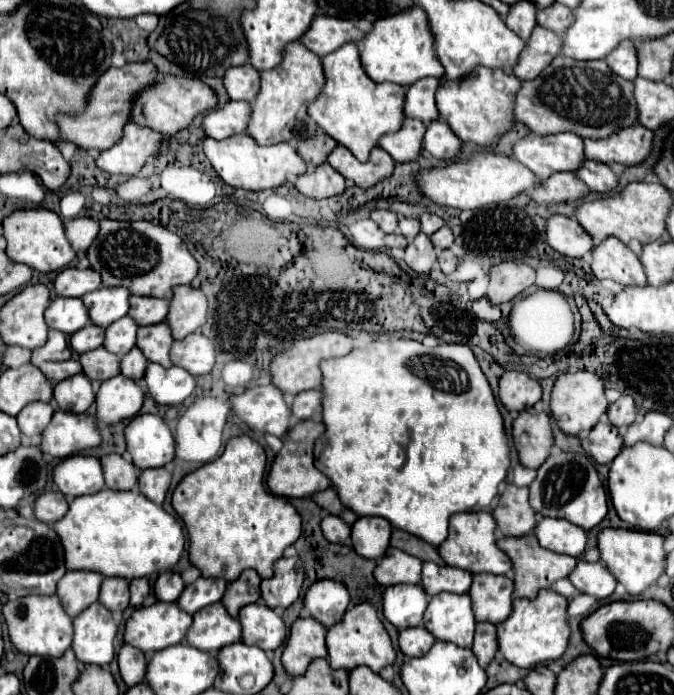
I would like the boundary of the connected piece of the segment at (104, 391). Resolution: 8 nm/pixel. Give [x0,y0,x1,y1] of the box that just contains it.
[96,374,144,424]

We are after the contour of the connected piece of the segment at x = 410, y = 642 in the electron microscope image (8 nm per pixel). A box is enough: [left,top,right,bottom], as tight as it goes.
[398,626,436,656]

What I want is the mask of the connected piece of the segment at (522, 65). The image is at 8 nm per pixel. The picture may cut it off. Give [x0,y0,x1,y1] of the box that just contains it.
[514,26,562,80]

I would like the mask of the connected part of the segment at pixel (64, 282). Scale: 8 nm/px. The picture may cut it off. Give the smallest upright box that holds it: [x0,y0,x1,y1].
[54,268,100,298]

